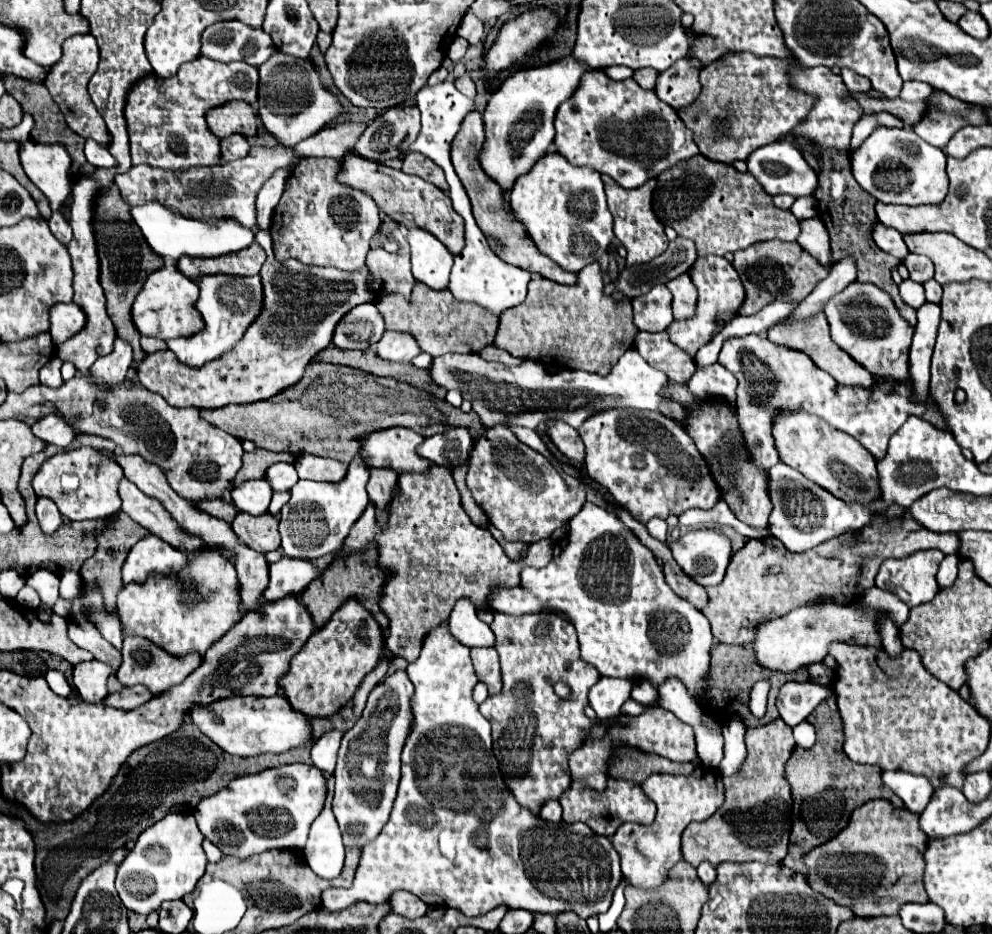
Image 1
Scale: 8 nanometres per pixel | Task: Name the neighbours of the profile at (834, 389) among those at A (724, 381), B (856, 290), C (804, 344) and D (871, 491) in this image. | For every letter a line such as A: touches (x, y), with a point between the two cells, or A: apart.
A: touches (734, 377)
B: touches (891, 377)
C: touches (818, 366)
D: touches (824, 421)

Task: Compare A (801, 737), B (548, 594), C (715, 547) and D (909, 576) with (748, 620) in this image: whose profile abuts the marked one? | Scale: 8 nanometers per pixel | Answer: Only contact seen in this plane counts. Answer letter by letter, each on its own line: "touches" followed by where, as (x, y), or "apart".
A: apart
B: touches (709, 624)
C: touches (724, 574)
D: touches (905, 557)

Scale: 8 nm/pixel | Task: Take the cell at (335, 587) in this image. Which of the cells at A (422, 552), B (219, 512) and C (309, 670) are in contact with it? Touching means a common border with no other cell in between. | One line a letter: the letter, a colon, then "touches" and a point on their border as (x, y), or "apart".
A: touches (382, 582)
B: apart
C: touches (362, 607)

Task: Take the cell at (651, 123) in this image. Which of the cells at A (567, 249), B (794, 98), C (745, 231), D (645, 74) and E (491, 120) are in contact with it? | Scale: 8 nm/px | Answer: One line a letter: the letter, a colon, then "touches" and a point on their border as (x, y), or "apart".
A: touches (576, 165)
B: touches (688, 129)
C: touches (676, 163)
D: touches (640, 86)
E: touches (565, 101)

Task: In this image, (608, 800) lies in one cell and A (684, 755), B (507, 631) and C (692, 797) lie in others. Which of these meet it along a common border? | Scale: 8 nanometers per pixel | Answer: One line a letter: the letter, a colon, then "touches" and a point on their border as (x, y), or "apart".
A: touches (590, 786)
B: touches (564, 790)
C: touches (636, 822)

